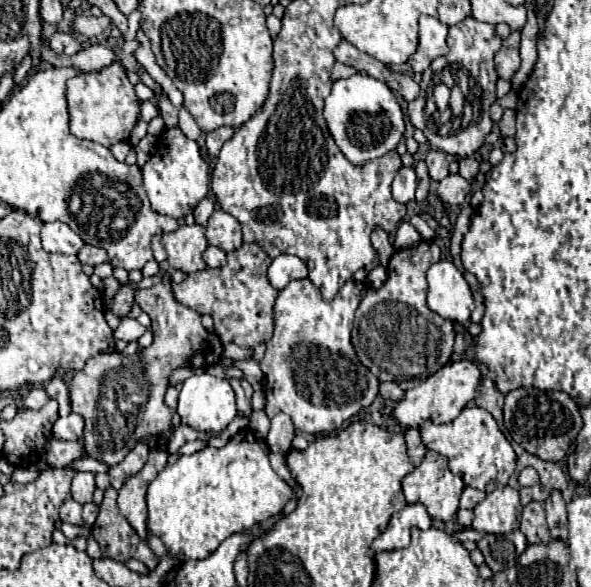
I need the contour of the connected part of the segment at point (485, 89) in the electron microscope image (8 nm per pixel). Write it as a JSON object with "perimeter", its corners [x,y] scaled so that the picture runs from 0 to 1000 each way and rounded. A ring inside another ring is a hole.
{"perimeter":[[[790,29],[780,39],[760,46],[756,77],[760,77],[760,90],[753,97],[739,97],[729,107],[729,114],[716,124],[712,162],[702,172],[692,175],[689,196],[692,196],[692,206],[699,210],[699,216],[712,220],[719,227],[719,233],[729,244],[733,254],[746,254],[746,257],[753,257],[760,264],[773,264],[773,267],[797,267],[817,247],[824,227],[834,216],[834,206],[827,199],[827,182],[831,182],[831,175],[841,172],[841,158],[838,158],[841,124],[838,124],[838,114],[834,114],[834,97],[848,80],[848,66],[838,60],[834,43],[814,39],[800,29]],[[766,107],[777,111],[777,118],[787,124],[783,135],[790,135],[794,158],[787,165],[783,196],[777,199],[777,216],[750,216],[746,206],[723,206],[723,148],[729,145],[739,121],[750,121],[753,114],[760,114]]]}

